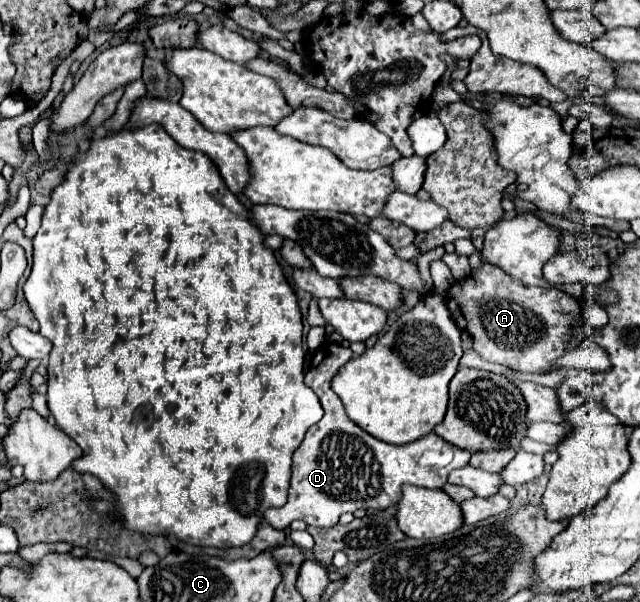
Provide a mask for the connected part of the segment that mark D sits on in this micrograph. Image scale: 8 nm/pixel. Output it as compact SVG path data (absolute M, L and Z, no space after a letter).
M324 341L310 363L310 369L304 377L304 383L318 395L324 417L306 431L300 447L294 453L292 461L292 479L290 479L290 489L288 489L288 501L282 507L270 507L264 511L264 521L268 521L276 529L286 529L294 519L302 519L308 525L314 527L334 527L338 523L338 517L346 511L354 513L356 509L388 509L390 505L396 505L402 499L402 485L416 485L416 487L426 487L426 489L442 489L448 481L450 471L460 469L462 465L468 465L470 453L464 449L458 449L444 439L440 439L436 433L430 433L414 443L408 445L390 445L384 441L374 439L366 431L362 431L356 423L350 421L346 415L346 409L340 401L340 397L332 391L330 383L338 375L338 371L352 359L352 351L340 347L338 343Z

